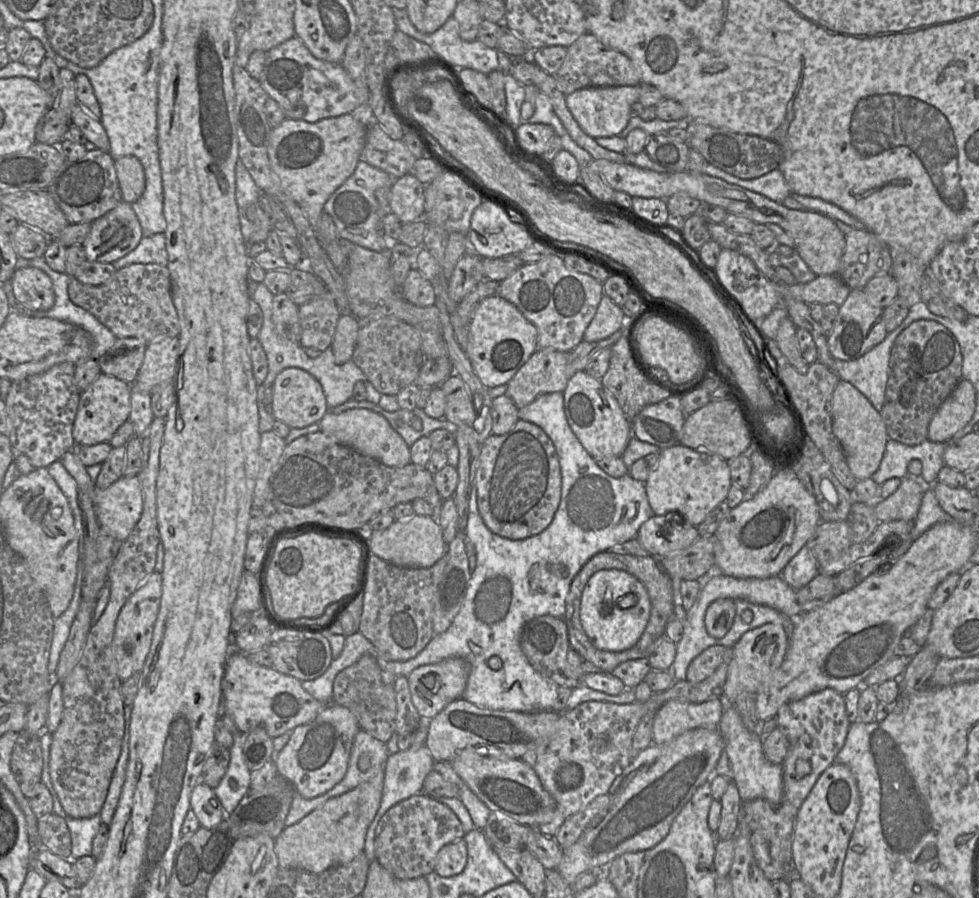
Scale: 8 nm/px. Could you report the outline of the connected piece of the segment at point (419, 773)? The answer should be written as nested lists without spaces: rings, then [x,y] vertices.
[[[425,745],[418,749],[408,749],[406,751],[399,750],[397,753],[389,755],[385,764],[384,783],[380,806],[375,815],[375,818],[367,829],[365,844],[363,848],[363,852],[365,853],[369,862],[372,862],[376,859],[374,848],[375,830],[381,817],[389,808],[395,804],[422,792],[424,779],[428,773],[433,770],[434,763],[435,760]]]

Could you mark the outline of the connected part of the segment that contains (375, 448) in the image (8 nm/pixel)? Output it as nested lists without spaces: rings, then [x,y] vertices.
[[[364,408],[334,414],[328,410],[319,422],[320,431],[362,455],[374,458],[388,467],[404,467],[411,462],[410,447],[382,415]]]

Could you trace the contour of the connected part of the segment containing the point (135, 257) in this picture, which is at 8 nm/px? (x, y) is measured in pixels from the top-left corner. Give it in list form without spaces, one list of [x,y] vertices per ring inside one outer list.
[[[157,233],[149,237],[142,237],[138,246],[124,257],[114,261],[116,270],[131,264],[155,263],[167,267],[168,254],[164,233]]]

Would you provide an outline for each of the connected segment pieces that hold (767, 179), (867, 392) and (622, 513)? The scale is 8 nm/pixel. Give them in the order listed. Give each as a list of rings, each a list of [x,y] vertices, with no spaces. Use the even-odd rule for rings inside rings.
[[[709,163],[704,168],[704,173],[720,178],[730,184],[735,184],[747,190],[762,194],[780,204],[792,194],[783,173],[777,168],[758,178],[741,179]]]
[[[919,302],[918,304],[910,307],[910,311],[903,322],[895,330],[889,332],[881,343],[871,348],[867,353],[856,360],[834,359],[833,371],[838,375],[841,380],[845,380],[855,386],[880,413],[885,399],[891,350],[896,338],[914,321],[924,319],[920,316],[930,317],[931,314],[935,315],[922,302]]]
[[[551,392],[551,393],[545,393],[540,396],[538,396],[534,401],[527,404],[526,406],[522,407],[518,410],[518,416],[519,419],[529,421],[531,423],[534,423],[541,427],[544,432],[549,436],[551,441],[553,442],[556,453],[558,456],[559,464],[560,464],[560,470],[561,470],[561,477],[562,477],[562,489],[561,489],[561,500],[559,507],[554,515],[554,518],[550,525],[542,531],[540,534],[537,534],[535,536],[522,539],[522,540],[510,540],[504,537],[501,537],[495,533],[493,533],[489,528],[485,525],[483,519],[481,518],[478,506],[477,506],[477,490],[476,487],[473,486],[469,498],[469,504],[468,504],[468,521],[467,526],[465,529],[465,535],[466,539],[471,541],[473,545],[475,546],[476,550],[476,567],[472,571],[471,577],[468,581],[468,588],[465,595],[465,598],[463,600],[462,606],[460,608],[460,611],[455,616],[451,626],[444,632],[438,635],[434,635],[433,638],[430,640],[430,642],[427,644],[427,646],[414,658],[406,660],[406,661],[390,661],[382,658],[377,649],[374,647],[374,645],[366,639],[360,632],[356,632],[350,636],[347,636],[345,638],[345,643],[343,650],[341,654],[334,658],[328,667],[328,669],[318,678],[314,680],[305,680],[301,681],[302,688],[307,691],[313,698],[315,698],[317,701],[319,701],[323,705],[329,705],[333,701],[333,683],[336,675],[342,671],[343,669],[351,666],[356,661],[359,660],[359,658],[365,654],[369,654],[373,656],[379,667],[384,670],[392,673],[395,676],[405,676],[408,677],[410,673],[417,667],[427,664],[435,664],[439,663],[447,658],[452,657],[460,657],[465,659],[469,662],[471,670],[469,674],[469,678],[467,681],[466,688],[462,694],[462,698],[465,699],[468,702],[471,702],[475,704],[478,707],[481,708],[488,708],[491,710],[503,710],[503,711],[519,711],[519,712],[541,712],[541,711],[547,711],[551,710],[552,706],[557,698],[557,689],[559,687],[558,684],[556,684],[554,681],[550,680],[549,678],[544,677],[540,673],[538,673],[528,662],[526,656],[521,650],[520,647],[520,635],[523,630],[523,627],[526,623],[528,623],[530,620],[544,615],[550,615],[556,618],[563,618],[566,610],[566,596],[569,592],[570,584],[573,579],[573,577],[576,575],[576,573],[580,570],[580,568],[595,554],[600,552],[607,552],[607,549],[616,545],[621,544],[623,542],[626,542],[628,540],[631,540],[637,536],[638,530],[640,526],[647,521],[651,516],[654,515],[652,508],[650,507],[650,504],[648,502],[647,493],[645,489],[645,482],[638,481],[634,479],[629,473],[620,477],[620,478],[614,478],[608,475],[606,472],[604,472],[597,464],[596,460],[586,451],[586,449],[583,447],[581,442],[578,440],[574,432],[572,431],[571,427],[568,424],[565,412],[564,412],[564,394],[563,392]],[[492,656],[497,656],[502,661],[502,667],[498,670],[492,670],[488,666],[488,660]]]

